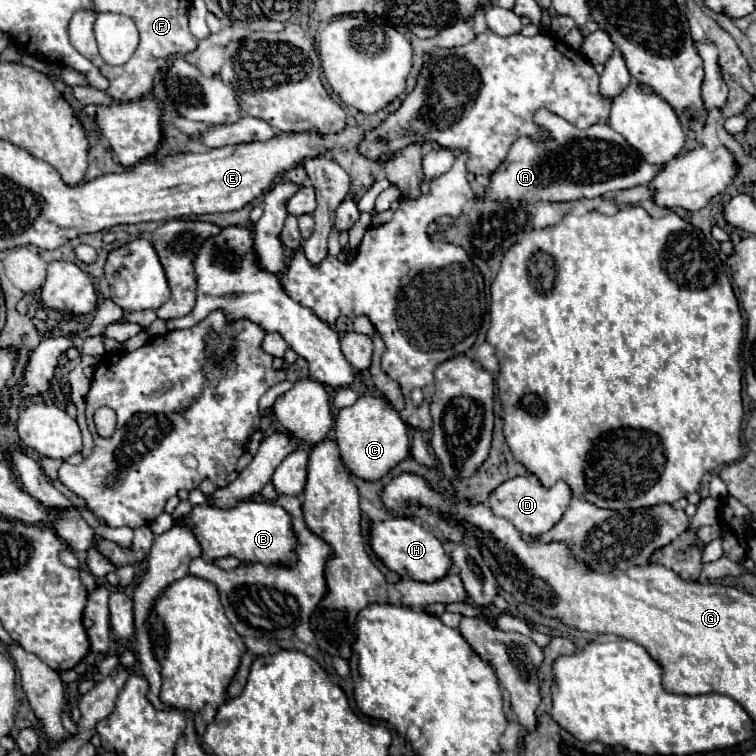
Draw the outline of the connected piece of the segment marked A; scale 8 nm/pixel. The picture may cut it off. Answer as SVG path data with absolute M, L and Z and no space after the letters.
M539 109L535 113L535 123L551 129L551 141L547 141L547 145L535 145L535 141L515 141L497 173L491 175L491 185L487 187L485 197L495 197L495 201L515 199L527 203L575 201L581 197L591 199L647 185L661 171L661 165L647 163L639 151L633 149L607 123L577 129L547 109Z

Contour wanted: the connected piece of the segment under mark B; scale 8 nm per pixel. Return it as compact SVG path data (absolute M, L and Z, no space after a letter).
M239 501L233 507L221 509L217 505L193 505L191 513L181 519L201 545L203 559L215 561L221 557L237 557L241 561L291 561L291 549L295 549L295 537L291 537L291 517L279 505Z

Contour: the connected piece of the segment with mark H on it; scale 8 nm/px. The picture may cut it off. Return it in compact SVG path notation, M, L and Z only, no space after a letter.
M389 519L381 523L373 523L371 527L371 547L377 557L389 567L391 571L399 573L401 577L409 577L413 581L433 583L447 575L451 569L451 559L443 549L443 543L425 527L409 521L409 519Z

